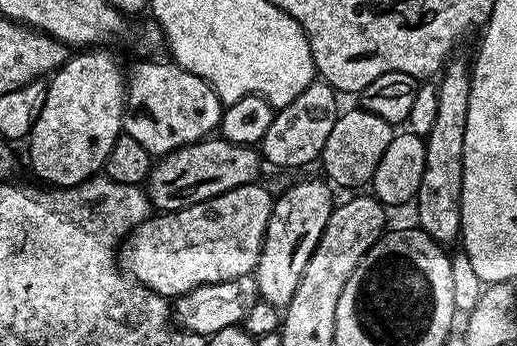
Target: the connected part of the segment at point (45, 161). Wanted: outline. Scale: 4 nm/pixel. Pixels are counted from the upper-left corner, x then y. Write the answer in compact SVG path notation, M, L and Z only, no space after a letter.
M81 50L52 73L43 110L29 131L29 164L38 181L58 190L92 180L104 169L111 146L123 135L126 73L109 50Z

